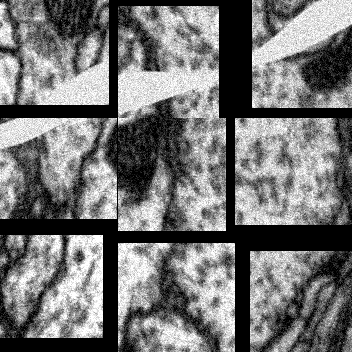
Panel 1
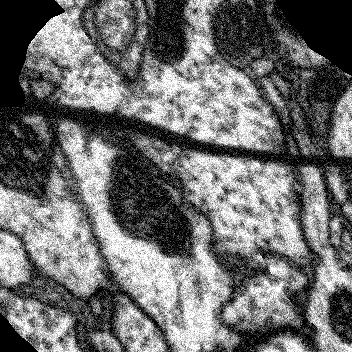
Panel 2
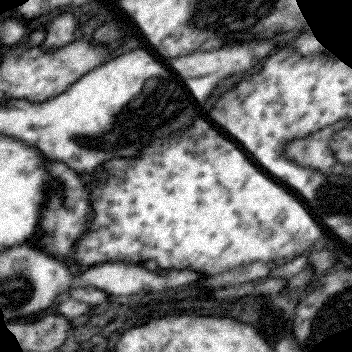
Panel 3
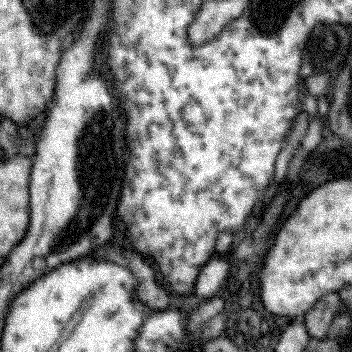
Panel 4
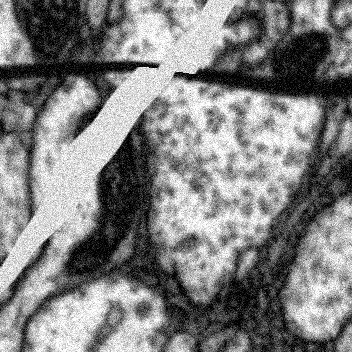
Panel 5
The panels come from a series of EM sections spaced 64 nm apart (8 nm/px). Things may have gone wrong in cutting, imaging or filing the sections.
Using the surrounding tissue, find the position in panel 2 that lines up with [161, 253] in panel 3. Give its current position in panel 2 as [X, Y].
[284, 180]

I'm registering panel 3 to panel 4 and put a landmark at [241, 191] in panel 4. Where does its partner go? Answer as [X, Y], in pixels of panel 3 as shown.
[196, 253]

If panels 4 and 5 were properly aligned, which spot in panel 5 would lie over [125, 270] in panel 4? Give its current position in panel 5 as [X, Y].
[149, 291]

